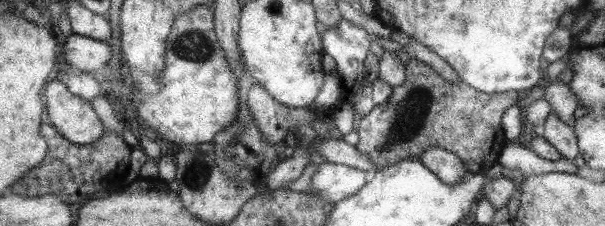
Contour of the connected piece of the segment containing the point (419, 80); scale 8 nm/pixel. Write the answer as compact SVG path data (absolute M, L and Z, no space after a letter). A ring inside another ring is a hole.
M411 58L404 67L403 85L392 88L387 101L374 105L366 116L359 120L357 127L358 141L354 148L366 158L375 169L395 165L405 159L419 159L420 155L433 147L454 153L463 163L467 172L484 174L498 163L500 152L506 144L500 123L503 112L517 102L515 92L485 94L469 87L459 77L455 83L438 77L425 63Z

